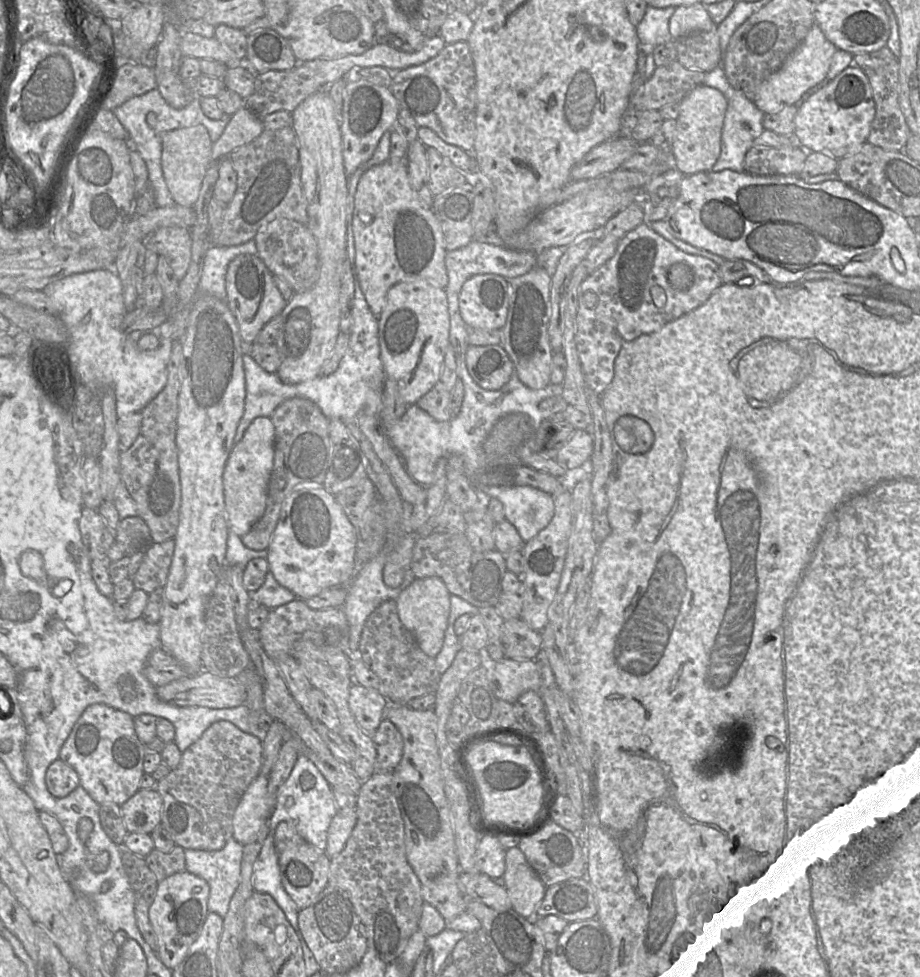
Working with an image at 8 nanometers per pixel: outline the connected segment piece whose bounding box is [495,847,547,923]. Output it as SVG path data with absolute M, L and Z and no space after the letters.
M518 847L506 850L505 872L503 877L495 881L506 888L512 908L535 923L537 921L535 910L541 903L547 887Z

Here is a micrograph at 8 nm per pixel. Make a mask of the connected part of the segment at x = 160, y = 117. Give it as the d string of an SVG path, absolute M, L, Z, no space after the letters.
M156 88L143 95L127 100L112 111L128 132L132 142L132 149L140 155L147 166L148 180L154 193L154 206L165 207L175 204L167 187L161 166L162 137L165 132L202 125L207 128L211 141L216 142L228 123L230 116L227 114L221 119L210 119L206 117L200 108L198 99L199 98L194 98L189 105L184 108L176 109L166 102Z

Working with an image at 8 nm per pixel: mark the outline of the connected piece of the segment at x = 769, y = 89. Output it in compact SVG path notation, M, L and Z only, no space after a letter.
M814 24L803 42L786 59L779 70L770 75L757 89L752 97L754 105L764 114L778 112L794 105L812 87L825 79L830 69L833 55L838 49Z

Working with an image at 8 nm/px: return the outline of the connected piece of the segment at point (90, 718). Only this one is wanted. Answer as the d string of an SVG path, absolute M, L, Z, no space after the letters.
M92 704L73 726L59 759L75 769L80 786L97 803L122 805L141 789L145 754L145 745L135 732L134 717L105 704Z

